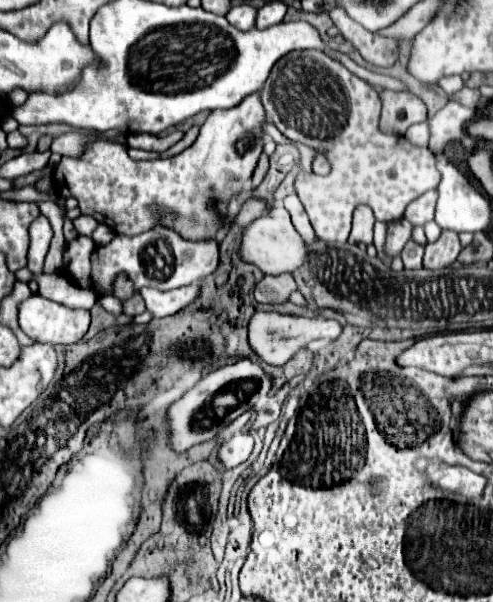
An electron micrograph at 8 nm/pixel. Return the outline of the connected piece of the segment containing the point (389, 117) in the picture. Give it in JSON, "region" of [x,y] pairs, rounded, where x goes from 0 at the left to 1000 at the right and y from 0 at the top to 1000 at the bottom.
{"region":[[[771,150],[771,166],[775,166],[771,213],[783,223],[815,226],[836,206],[868,199],[864,173],[832,153]]]}

